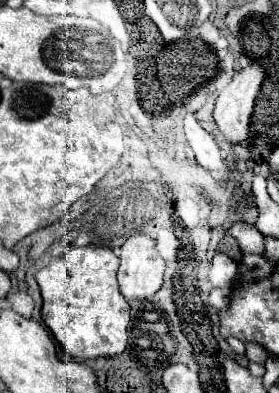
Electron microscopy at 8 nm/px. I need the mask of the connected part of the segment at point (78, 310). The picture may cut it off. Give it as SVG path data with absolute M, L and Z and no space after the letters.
M69 246L69 250L37 272L43 296L41 316L67 354L79 362L99 356L119 356L127 346L129 302L117 284L119 258L109 248Z

